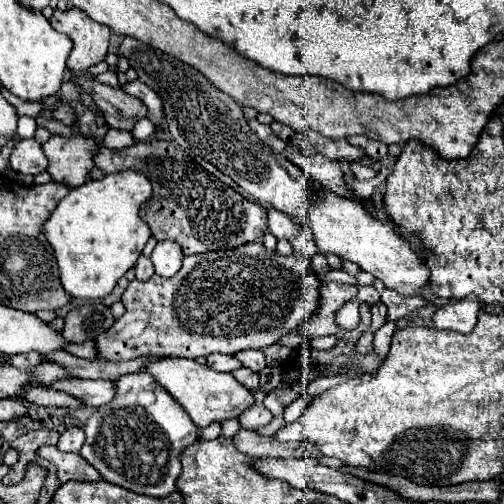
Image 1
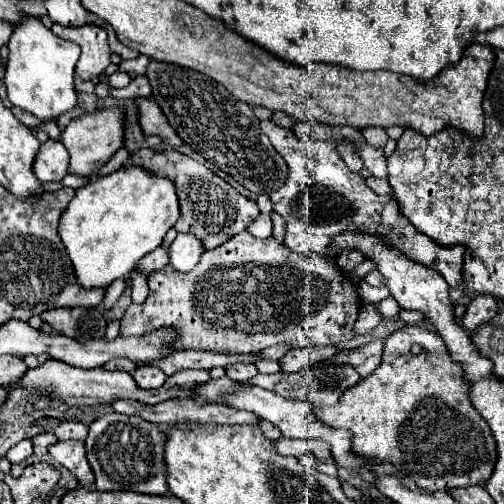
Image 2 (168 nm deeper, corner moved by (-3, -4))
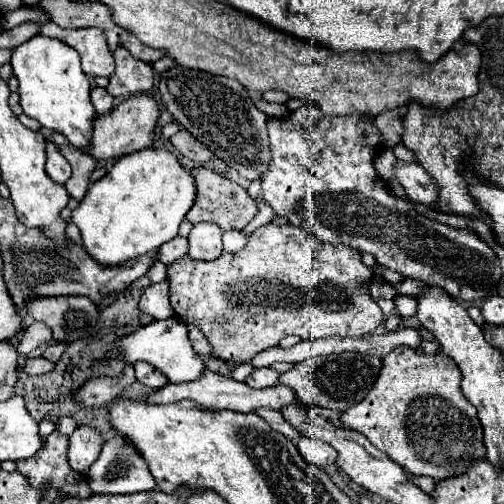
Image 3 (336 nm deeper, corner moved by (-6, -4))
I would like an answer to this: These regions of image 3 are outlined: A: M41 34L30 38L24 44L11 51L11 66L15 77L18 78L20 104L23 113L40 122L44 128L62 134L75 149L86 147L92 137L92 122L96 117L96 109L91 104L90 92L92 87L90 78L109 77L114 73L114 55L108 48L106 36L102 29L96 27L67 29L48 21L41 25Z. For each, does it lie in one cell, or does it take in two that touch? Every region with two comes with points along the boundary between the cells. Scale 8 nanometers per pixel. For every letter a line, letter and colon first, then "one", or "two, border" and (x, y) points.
A: two, border (40, 35), (55, 37), (70, 45), (77, 52), (81, 69), (89, 78)

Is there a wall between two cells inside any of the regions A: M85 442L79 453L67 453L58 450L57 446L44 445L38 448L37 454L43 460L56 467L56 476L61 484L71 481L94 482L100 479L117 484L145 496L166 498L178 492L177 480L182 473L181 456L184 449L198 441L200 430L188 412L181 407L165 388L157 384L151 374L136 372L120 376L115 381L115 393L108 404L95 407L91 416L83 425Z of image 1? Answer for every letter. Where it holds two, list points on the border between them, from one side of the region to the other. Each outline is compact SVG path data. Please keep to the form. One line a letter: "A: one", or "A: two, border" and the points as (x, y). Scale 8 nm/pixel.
A: two, border (78, 453), (92, 466), (101, 478)

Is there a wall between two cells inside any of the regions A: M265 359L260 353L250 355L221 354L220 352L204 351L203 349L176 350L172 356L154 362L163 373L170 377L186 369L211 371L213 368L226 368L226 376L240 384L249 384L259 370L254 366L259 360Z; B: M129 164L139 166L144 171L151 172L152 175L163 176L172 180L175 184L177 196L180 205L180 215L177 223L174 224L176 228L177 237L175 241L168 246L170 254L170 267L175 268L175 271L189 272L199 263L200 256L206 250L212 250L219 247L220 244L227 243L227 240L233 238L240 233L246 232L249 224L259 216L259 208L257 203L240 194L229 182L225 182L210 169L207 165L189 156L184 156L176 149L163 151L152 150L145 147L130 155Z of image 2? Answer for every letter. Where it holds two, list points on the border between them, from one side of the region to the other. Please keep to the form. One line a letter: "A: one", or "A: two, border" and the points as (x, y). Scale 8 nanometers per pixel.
A: two, border (254, 364), (238, 362), (225, 367)
B: two, border (178, 233), (190, 232), (196, 235), (206, 249)

